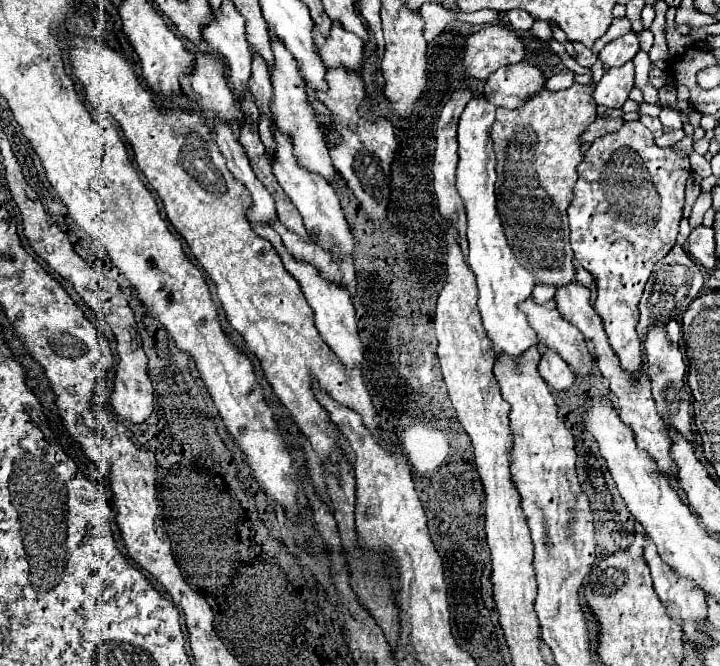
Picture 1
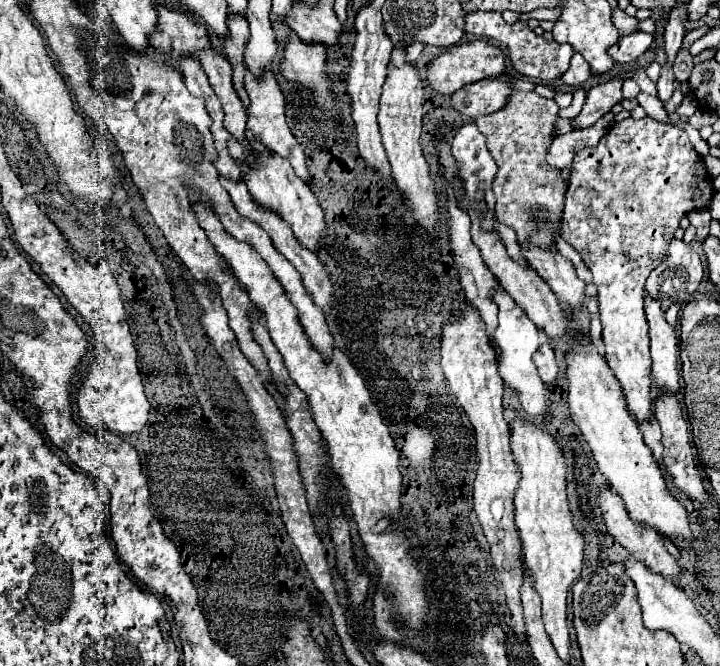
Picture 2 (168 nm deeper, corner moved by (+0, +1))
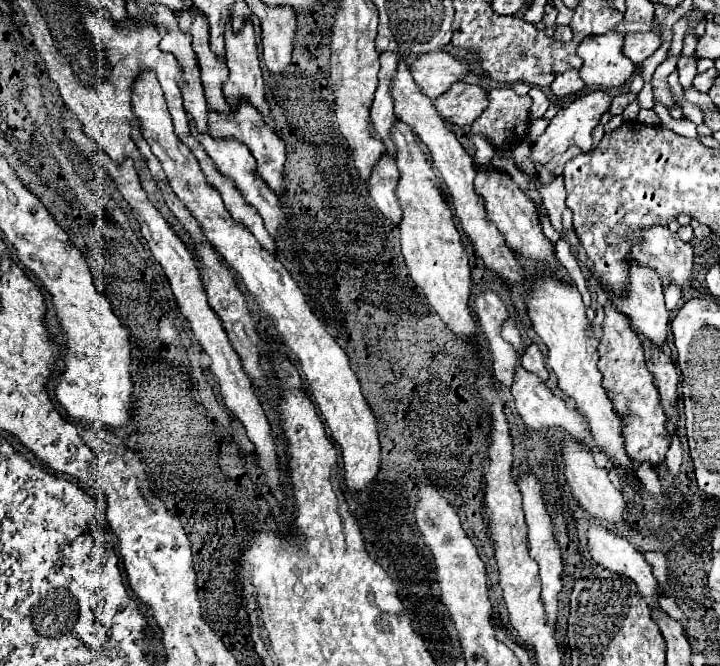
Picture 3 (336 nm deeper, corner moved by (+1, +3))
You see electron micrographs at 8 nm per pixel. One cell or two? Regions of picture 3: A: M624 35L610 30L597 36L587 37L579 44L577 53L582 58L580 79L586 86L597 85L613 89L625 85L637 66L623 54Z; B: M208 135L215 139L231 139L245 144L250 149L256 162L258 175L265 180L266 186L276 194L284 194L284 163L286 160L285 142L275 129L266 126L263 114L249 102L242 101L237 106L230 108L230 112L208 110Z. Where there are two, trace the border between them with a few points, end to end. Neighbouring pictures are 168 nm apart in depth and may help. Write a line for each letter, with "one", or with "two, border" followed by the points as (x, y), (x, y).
A: one
B: one

